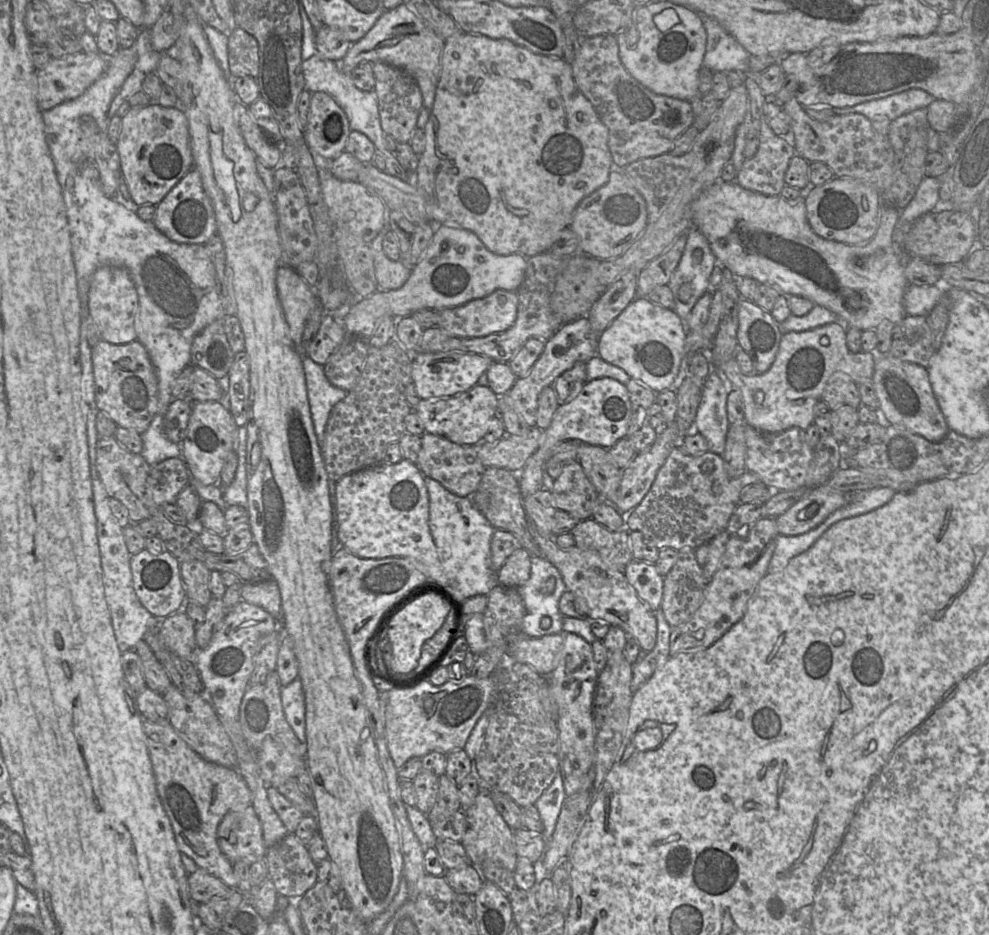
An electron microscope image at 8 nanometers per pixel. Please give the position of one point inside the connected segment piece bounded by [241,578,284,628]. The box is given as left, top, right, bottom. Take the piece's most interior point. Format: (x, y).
(266, 594)

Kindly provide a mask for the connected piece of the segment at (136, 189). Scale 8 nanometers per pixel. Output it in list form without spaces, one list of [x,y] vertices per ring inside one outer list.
[[[157,102],[129,107],[121,117],[120,133],[115,146],[122,176],[131,200],[137,206],[157,206],[193,168],[188,121],[177,107],[163,107]]]

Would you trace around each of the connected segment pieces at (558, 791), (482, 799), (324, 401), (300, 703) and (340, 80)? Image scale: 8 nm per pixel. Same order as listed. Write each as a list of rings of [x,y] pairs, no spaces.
[[[559,771],[552,784],[534,804],[544,825],[542,836],[547,844],[552,839],[566,797],[562,774]]]
[[[481,789],[474,804],[465,812],[468,820],[468,828],[461,841],[470,862],[480,867],[486,861],[493,861],[503,868],[514,872],[519,861],[516,852],[514,831],[511,829],[501,814],[496,809],[489,790]]]
[[[303,356],[303,368],[305,373],[305,380],[307,386],[307,395],[309,401],[309,407],[311,417],[314,425],[314,431],[320,449],[322,448],[322,442],[324,440],[326,424],[330,416],[331,410],[339,401],[343,400],[347,396],[347,391],[332,385],[324,373],[323,365],[315,363],[309,356]]]
[[[299,678],[282,687],[281,701],[287,722],[299,741],[306,744],[305,697]]]
[[[319,53],[314,54],[305,61],[302,61],[302,70],[305,89],[311,93],[320,91],[326,92],[333,97],[333,99],[346,113],[351,130],[365,134],[374,144],[376,152],[379,152],[384,156],[386,162],[385,172],[401,179],[402,181],[415,183],[415,174],[404,169],[395,154],[387,147],[385,132],[381,126],[378,99],[375,90],[362,91],[358,89],[353,83],[350,74],[342,72],[341,67],[337,62],[329,60]]]

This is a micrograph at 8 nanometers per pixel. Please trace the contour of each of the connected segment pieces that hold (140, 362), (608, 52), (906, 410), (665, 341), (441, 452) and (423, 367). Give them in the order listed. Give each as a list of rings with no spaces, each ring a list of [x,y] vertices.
[[[101,340],[91,349],[97,408],[109,416],[118,427],[133,429],[141,435],[158,412],[158,381],[145,347],[138,340],[121,345]]]
[[[615,35],[583,38],[571,67],[575,84],[608,129],[614,167],[626,167],[642,158],[669,153],[678,136],[693,124],[689,101],[655,94],[629,74],[619,58]]]
[[[890,354],[876,355],[872,382],[879,400],[882,421],[901,426],[923,438],[938,442],[950,430],[934,395],[928,369],[916,363],[902,361]]]
[[[637,296],[599,335],[597,354],[659,393],[677,383],[687,331],[675,311]]]
[[[432,433],[421,435],[422,446],[416,465],[424,477],[438,481],[444,488],[461,497],[471,497],[481,482],[486,467],[477,457],[474,446],[451,442],[446,437]]]
[[[414,352],[412,353],[412,382],[421,399],[435,400],[463,393],[477,385],[478,379],[494,361],[477,353],[447,352]]]

